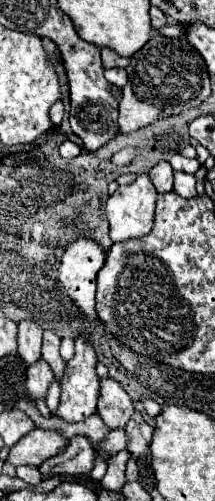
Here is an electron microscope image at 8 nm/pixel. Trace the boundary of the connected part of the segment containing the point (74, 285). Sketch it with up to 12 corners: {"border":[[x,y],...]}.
{"border":[[76,240],[62,256],[58,280],[78,308],[96,318],[96,274],[104,252]]}

